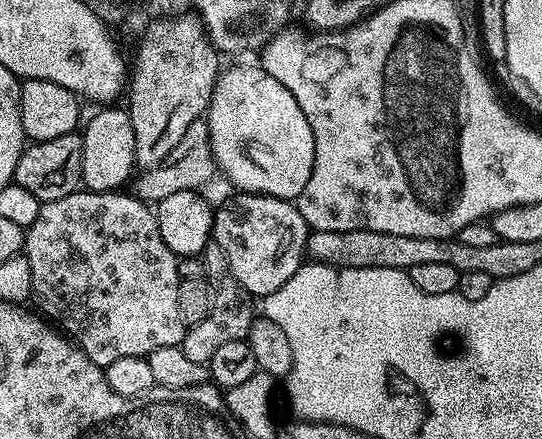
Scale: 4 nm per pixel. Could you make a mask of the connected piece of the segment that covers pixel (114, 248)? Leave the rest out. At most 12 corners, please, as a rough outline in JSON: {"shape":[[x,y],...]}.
{"shape":[[137,195],[24,231],[32,299],[89,359],[177,347],[179,256]]}

